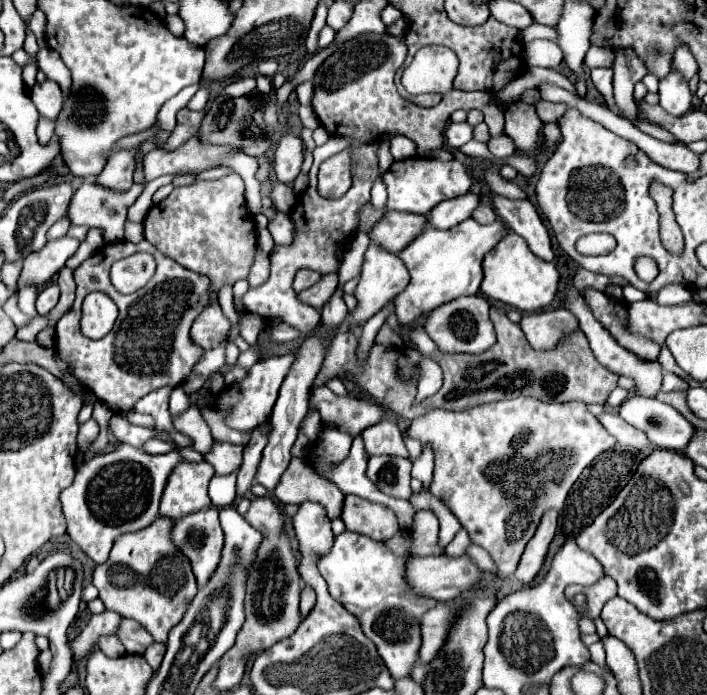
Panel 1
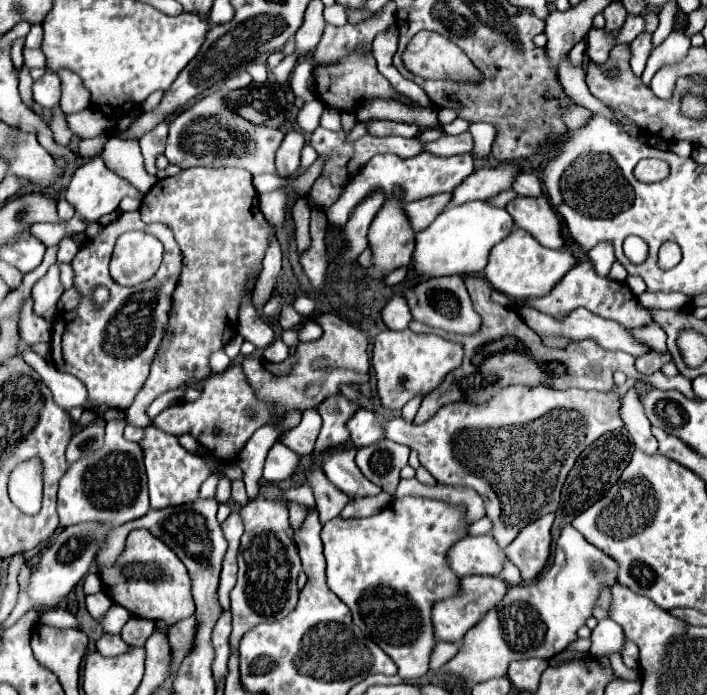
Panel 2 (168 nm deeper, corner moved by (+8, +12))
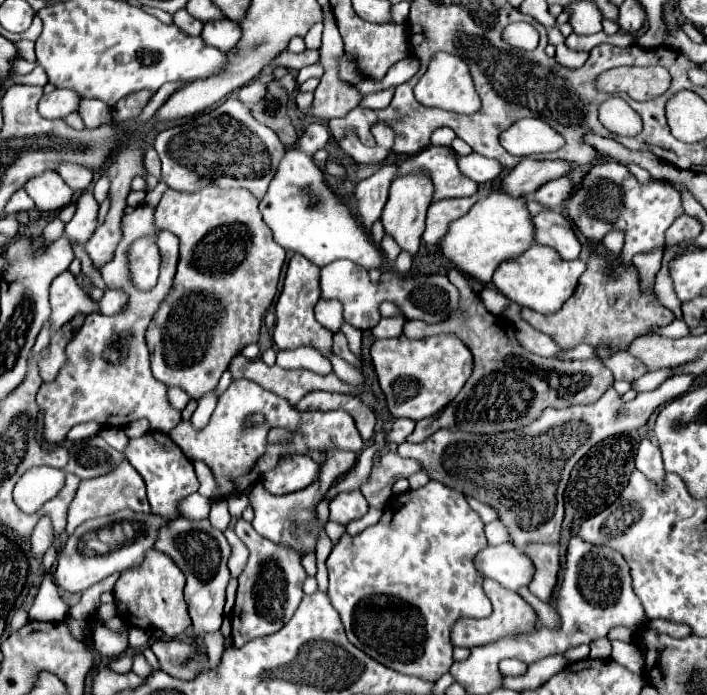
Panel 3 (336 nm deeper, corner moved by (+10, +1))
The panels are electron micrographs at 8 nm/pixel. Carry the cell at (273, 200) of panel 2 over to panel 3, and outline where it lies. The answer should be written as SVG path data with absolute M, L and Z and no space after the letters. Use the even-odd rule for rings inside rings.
M310 123L298 143L286 149L270 187L260 201L260 213L264 223L272 229L274 241L286 251L296 251L324 267L336 259L350 259L366 269L380 267L382 253L372 245L370 233L366 233L354 219L346 201L336 197L324 183L322 171L314 165L312 155L330 141L330 129L326 123Z

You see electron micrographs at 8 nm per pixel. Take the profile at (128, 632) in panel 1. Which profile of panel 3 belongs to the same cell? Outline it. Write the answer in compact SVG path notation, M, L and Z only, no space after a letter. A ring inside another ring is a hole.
M136 653L134 655L134 669L132 669L136 675L140 675L140 677L146 677L146 675L150 675L152 673L152 669L150 669L150 665L146 663L146 659L144 659L144 655L142 653Z

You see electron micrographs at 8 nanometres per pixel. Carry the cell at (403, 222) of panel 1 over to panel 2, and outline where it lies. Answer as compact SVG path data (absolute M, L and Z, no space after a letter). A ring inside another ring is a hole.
M444 192L444 194L436 194L424 200L416 200L410 204L404 204L404 210L410 218L410 224L416 232L426 230L434 218L452 202L452 192Z

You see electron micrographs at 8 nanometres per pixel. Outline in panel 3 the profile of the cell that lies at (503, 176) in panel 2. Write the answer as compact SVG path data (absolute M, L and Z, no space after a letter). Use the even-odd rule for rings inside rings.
M524 157L512 171L508 171L500 181L498 189L514 197L532 195L542 183L558 179L570 171L566 161L534 161Z

